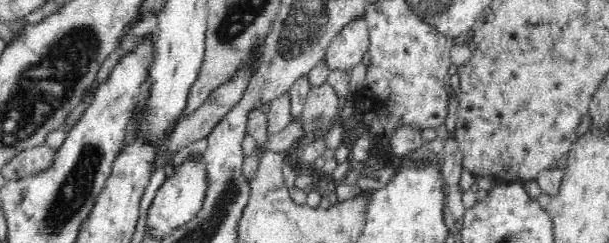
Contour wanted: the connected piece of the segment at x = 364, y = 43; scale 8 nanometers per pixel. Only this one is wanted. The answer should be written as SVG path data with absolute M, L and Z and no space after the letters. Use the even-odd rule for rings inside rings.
M363 16L352 19L330 41L323 59L331 71L351 72L369 47L369 32Z

